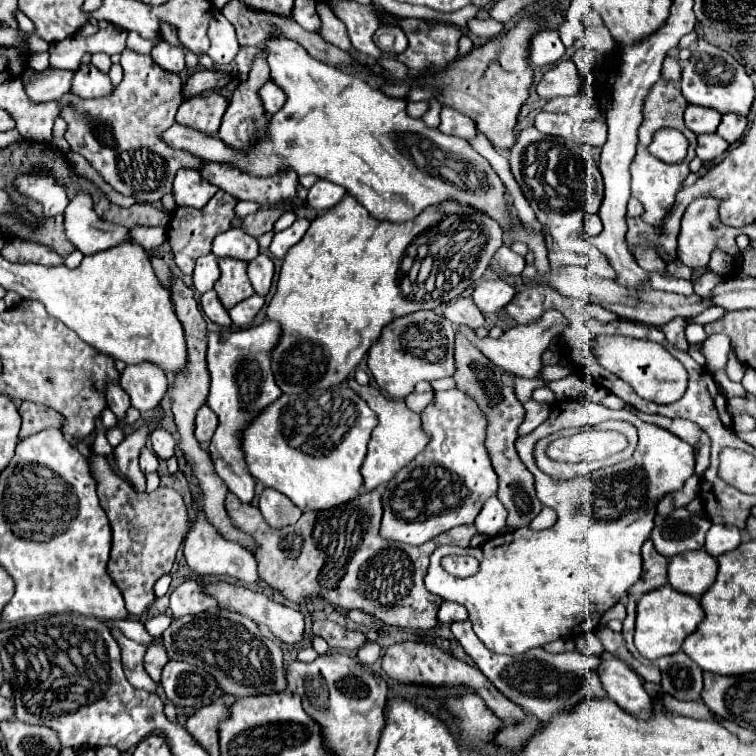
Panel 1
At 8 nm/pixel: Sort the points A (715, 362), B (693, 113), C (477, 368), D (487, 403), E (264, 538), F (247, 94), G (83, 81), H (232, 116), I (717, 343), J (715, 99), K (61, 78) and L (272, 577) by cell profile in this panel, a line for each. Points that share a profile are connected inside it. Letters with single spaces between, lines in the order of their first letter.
A I
B
C D
E L
F H
G
J
K

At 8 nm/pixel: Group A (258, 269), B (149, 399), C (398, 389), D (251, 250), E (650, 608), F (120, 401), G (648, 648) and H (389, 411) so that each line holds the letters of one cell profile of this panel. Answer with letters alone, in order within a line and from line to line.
A
B
C
D
E G
F
H

